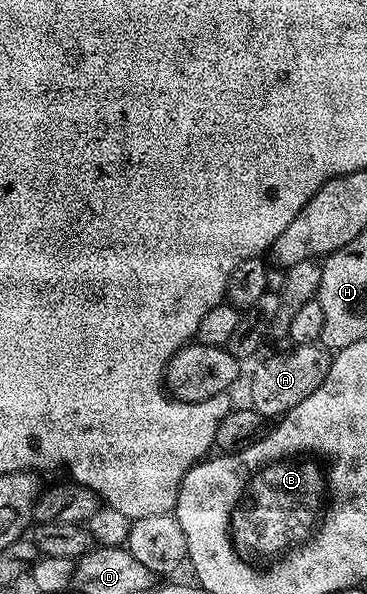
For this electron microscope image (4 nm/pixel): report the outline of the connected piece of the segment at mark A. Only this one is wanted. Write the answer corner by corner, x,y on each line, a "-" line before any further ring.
320,344
300,345
284,354
276,354
262,361
250,378
251,407
263,418
286,414
300,401
306,400
324,382
330,371
331,353

